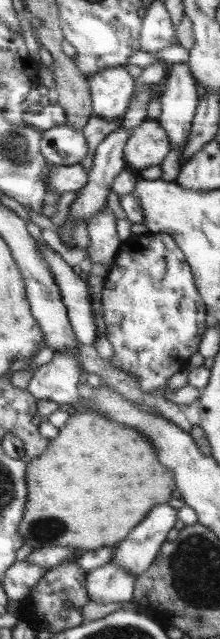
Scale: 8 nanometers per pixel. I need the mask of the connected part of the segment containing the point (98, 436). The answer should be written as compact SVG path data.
M82 412L76 414L62 426L58 432L58 436L53 440L49 440L49 446L44 453L31 461L27 467L27 508L23 514L23 522L19 526L20 535L25 539L25 544L34 546L34 548L44 548L44 546L70 546L79 552L86 552L90 550L98 550L103 546L114 547L118 542L122 542L132 528L139 522L144 520L148 511L156 504L163 504L164 502L173 502L172 492L175 490L175 481L173 472L168 471L164 466L158 463L155 451L152 446L143 438L135 429L128 426L118 425L105 417L102 417L99 412Z

